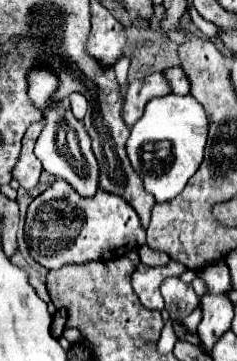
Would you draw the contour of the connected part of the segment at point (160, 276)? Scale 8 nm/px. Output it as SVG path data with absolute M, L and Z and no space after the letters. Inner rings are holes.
M169 261L163 267L137 265L133 273L133 289L139 295L141 303L147 305L149 309L163 309L163 297L159 293L163 279L180 276L186 269L183 263L175 263L175 261Z

